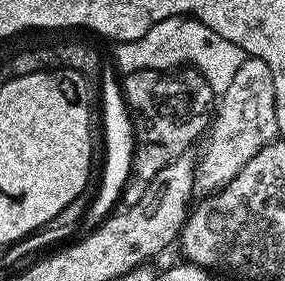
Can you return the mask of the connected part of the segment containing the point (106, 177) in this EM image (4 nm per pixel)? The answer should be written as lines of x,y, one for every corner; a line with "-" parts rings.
103,64
100,72
100,84
102,87
98,89
99,94
102,96
102,106
100,108
100,114
102,114
102,123
100,123
100,129
105,133
105,171
101,178
101,187
98,190
98,194
95,195
93,201
89,205
88,212
82,219
80,229
83,234
89,234
95,228
99,226
106,219
106,217
113,212
113,209
117,206
119,199
121,198
122,190
130,175
132,167
132,159
134,157
134,127
133,119
130,117
130,112
126,107
125,94
117,73
113,64

